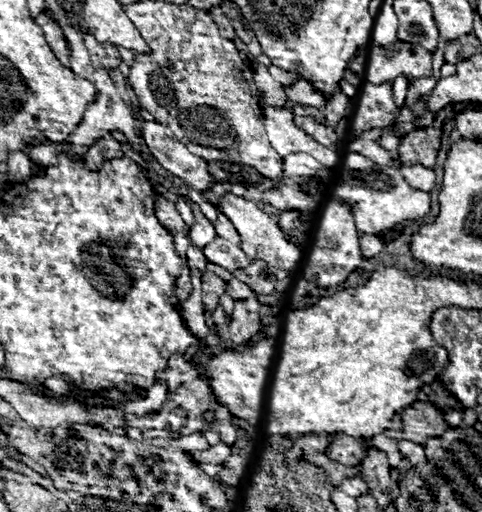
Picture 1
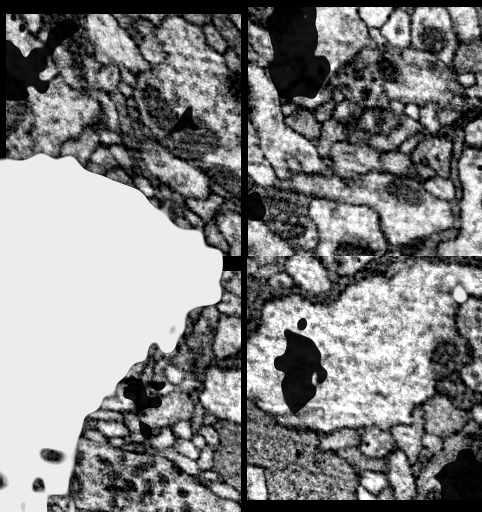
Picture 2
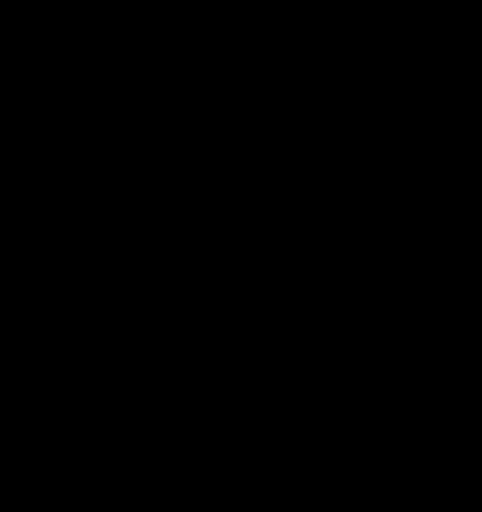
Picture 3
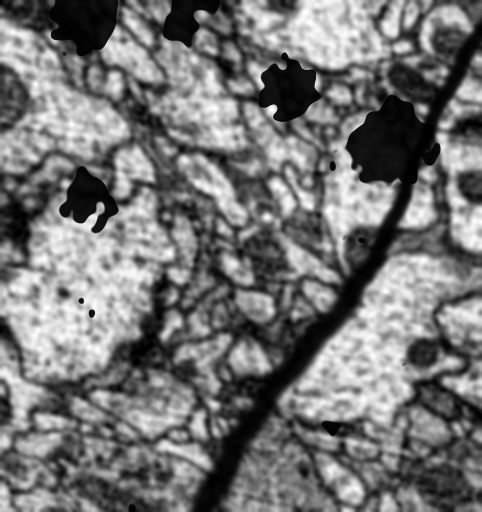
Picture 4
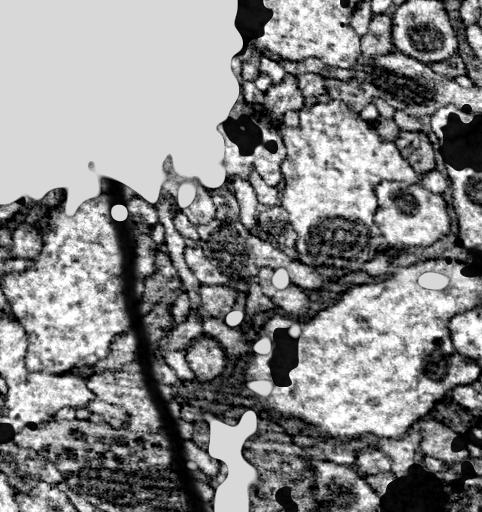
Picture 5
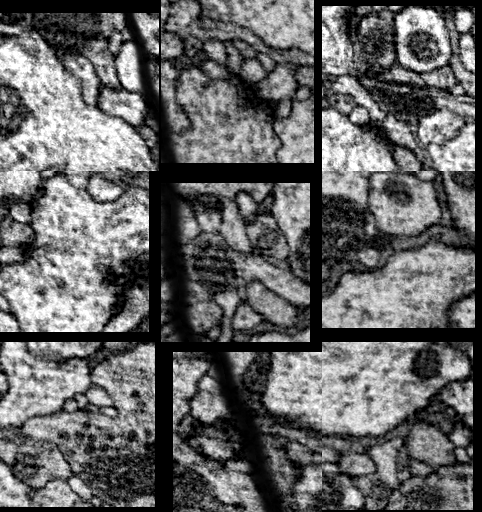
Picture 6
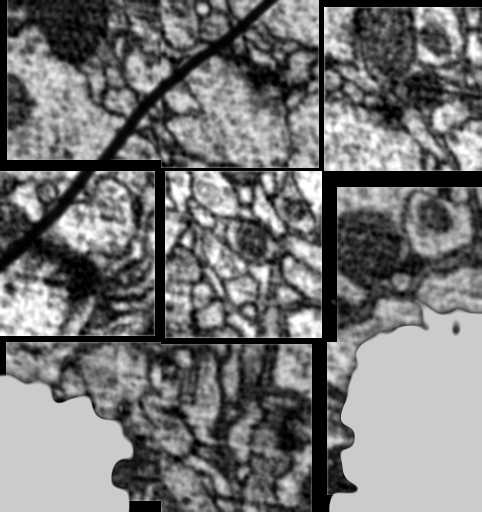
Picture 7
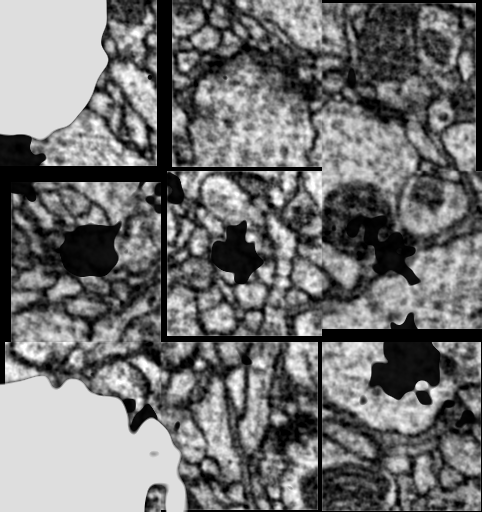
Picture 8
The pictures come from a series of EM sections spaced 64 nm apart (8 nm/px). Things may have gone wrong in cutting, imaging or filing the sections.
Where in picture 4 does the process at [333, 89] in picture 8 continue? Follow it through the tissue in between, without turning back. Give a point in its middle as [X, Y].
[340, 95]

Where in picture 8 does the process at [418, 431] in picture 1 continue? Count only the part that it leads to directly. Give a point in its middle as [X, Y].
[462, 452]

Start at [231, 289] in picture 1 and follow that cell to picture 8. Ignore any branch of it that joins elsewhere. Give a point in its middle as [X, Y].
[251, 296]

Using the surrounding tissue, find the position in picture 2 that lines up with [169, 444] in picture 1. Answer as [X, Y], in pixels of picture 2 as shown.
[157, 454]

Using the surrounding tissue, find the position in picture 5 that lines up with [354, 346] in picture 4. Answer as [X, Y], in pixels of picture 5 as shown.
[366, 363]

